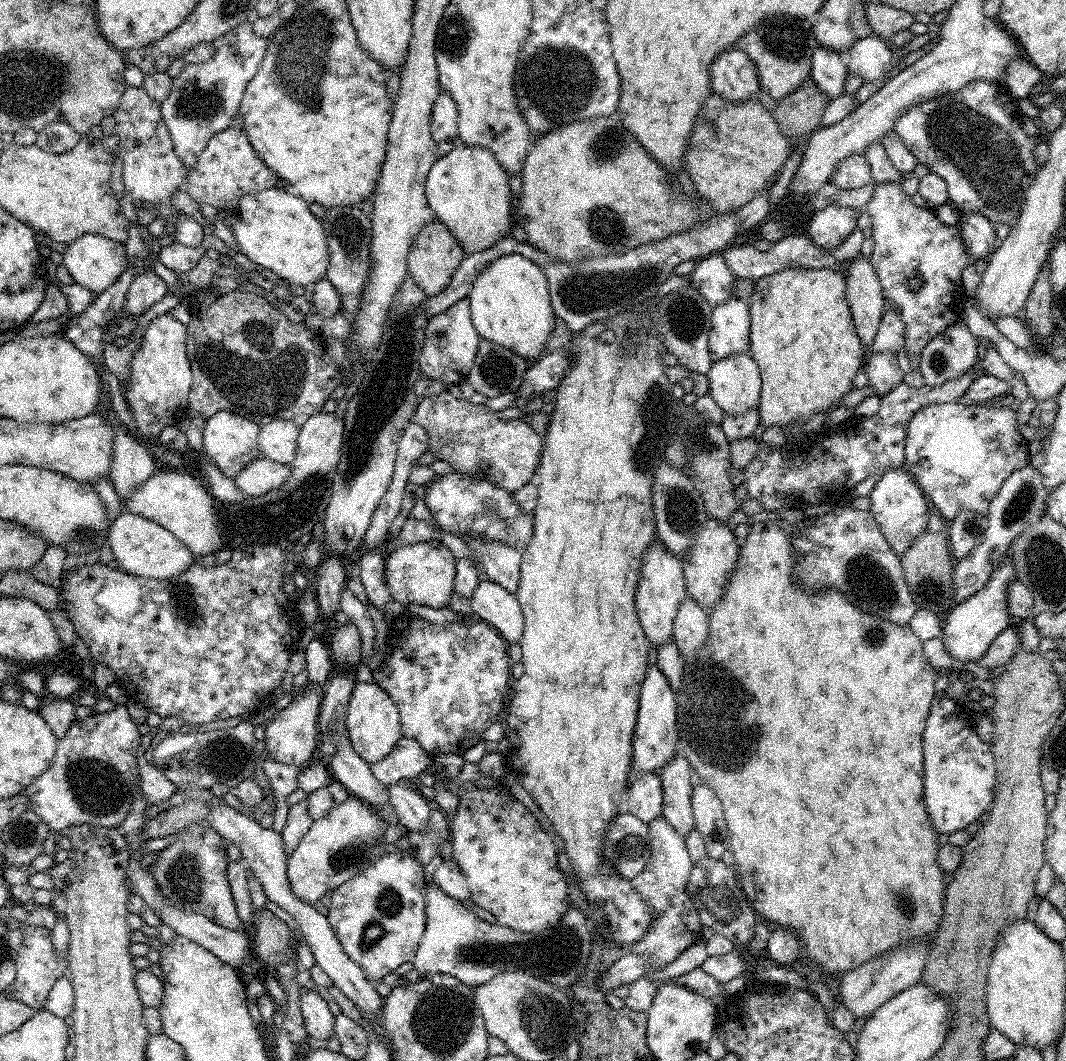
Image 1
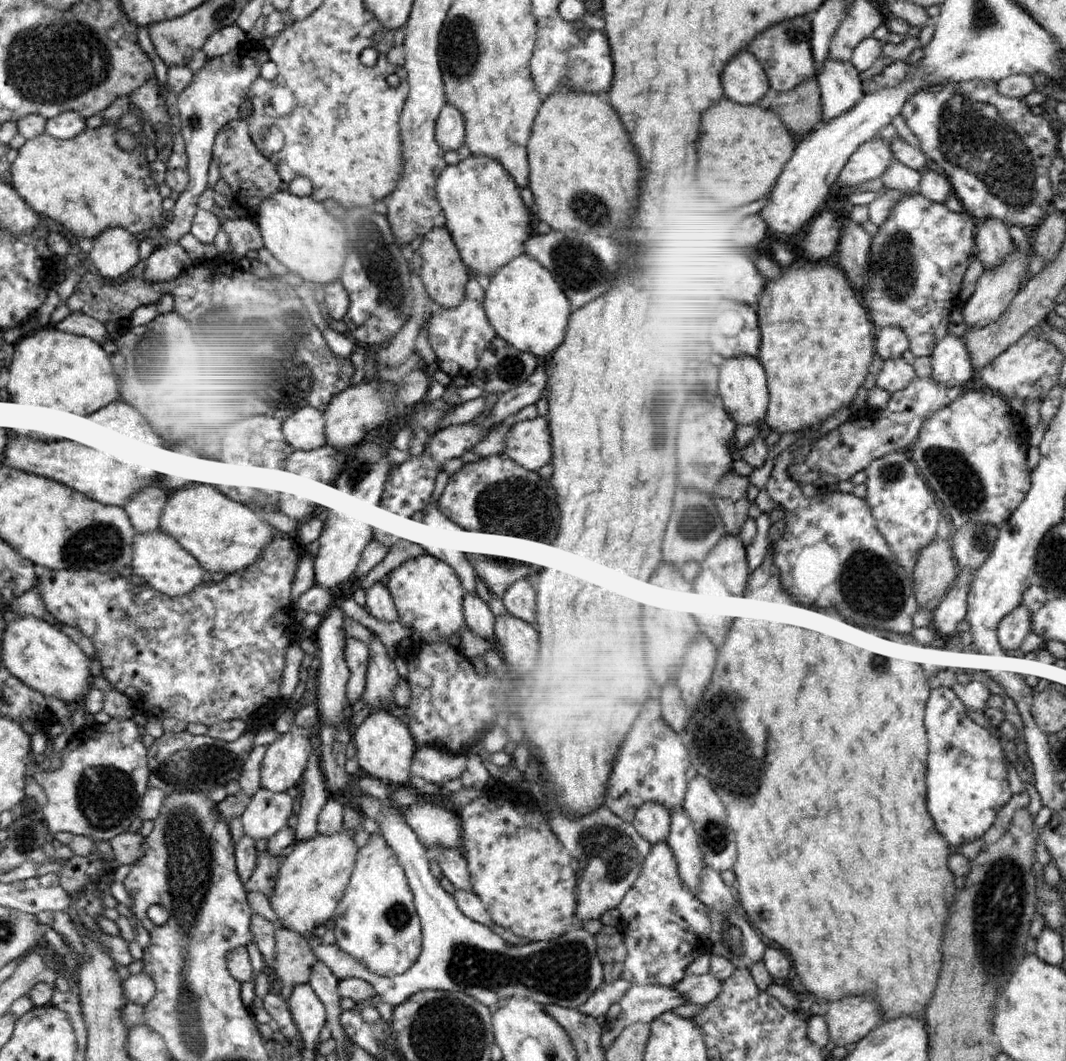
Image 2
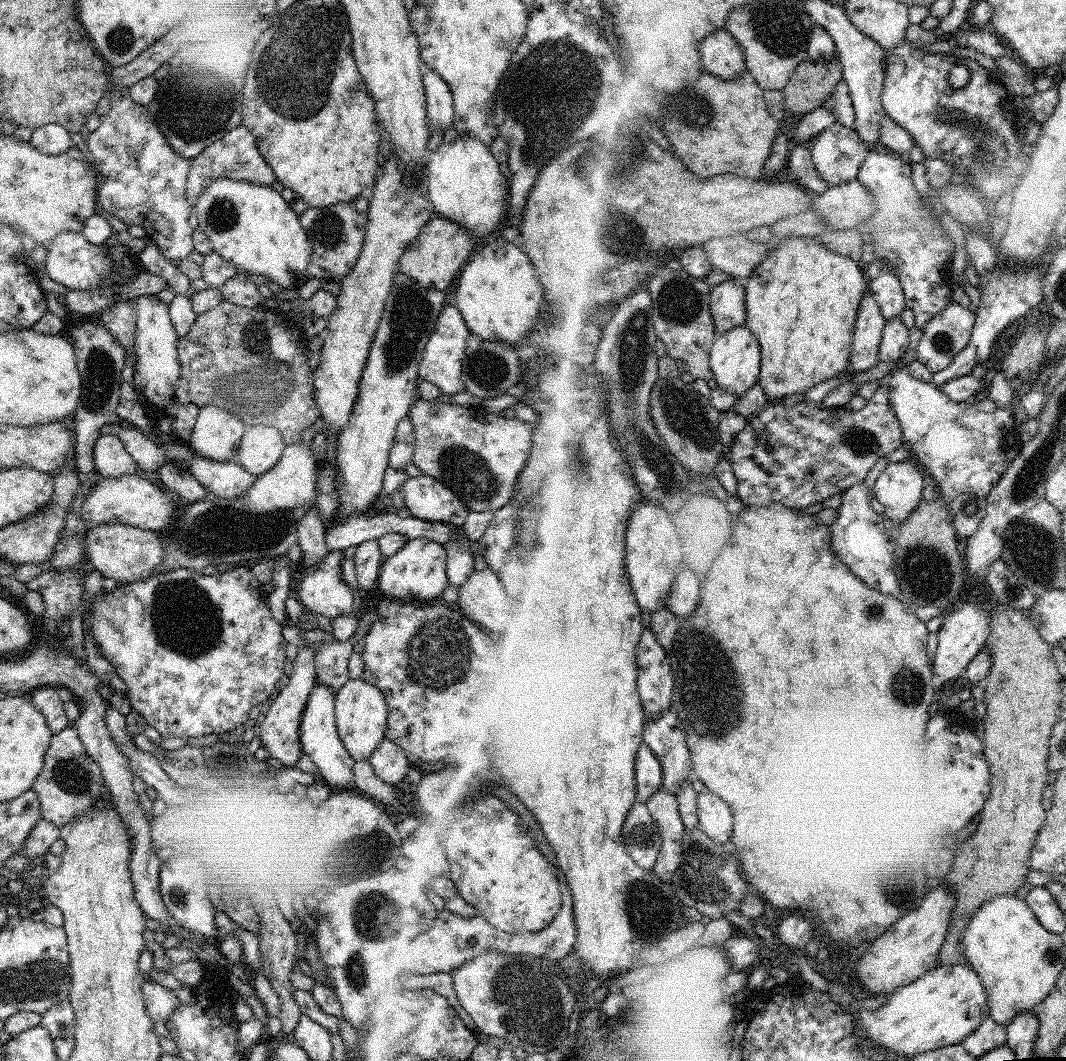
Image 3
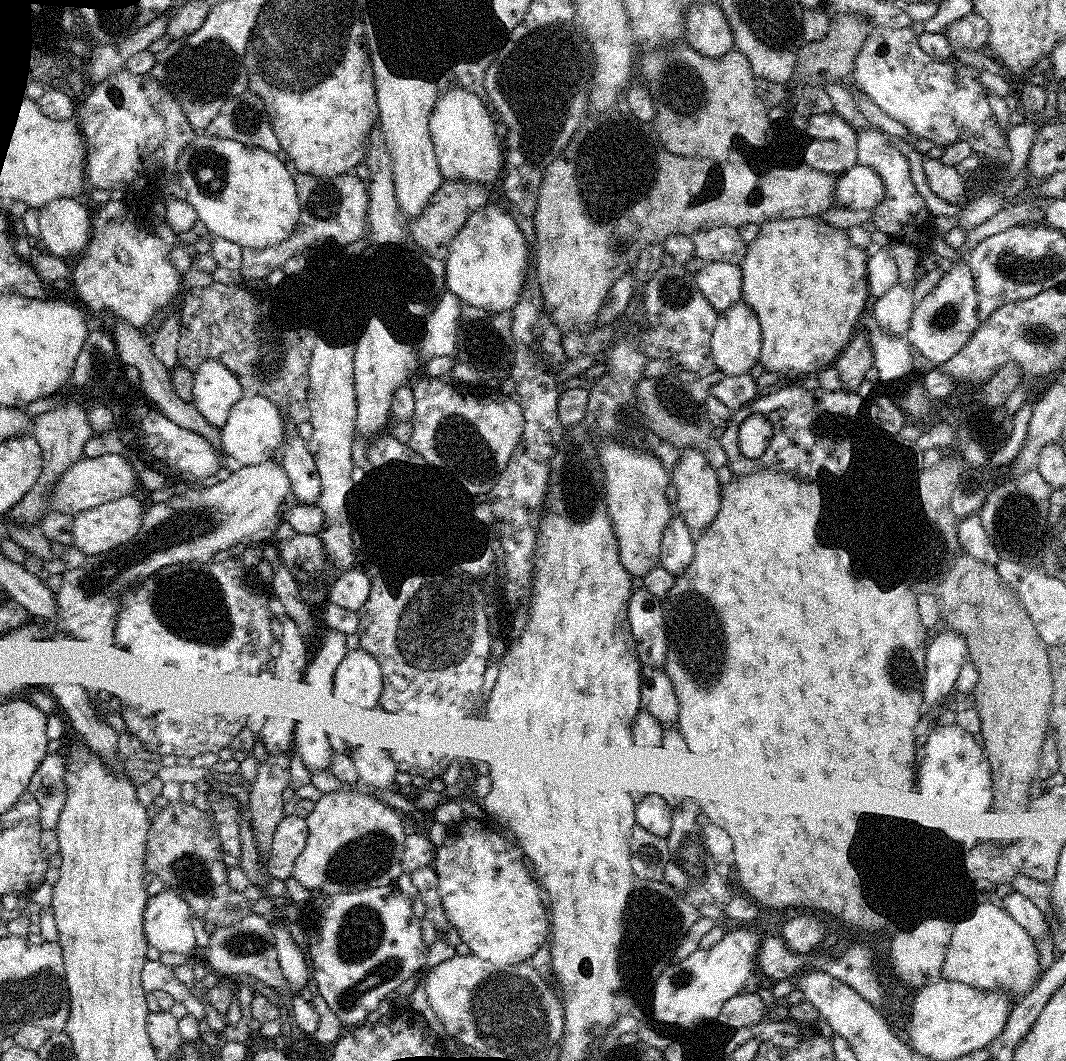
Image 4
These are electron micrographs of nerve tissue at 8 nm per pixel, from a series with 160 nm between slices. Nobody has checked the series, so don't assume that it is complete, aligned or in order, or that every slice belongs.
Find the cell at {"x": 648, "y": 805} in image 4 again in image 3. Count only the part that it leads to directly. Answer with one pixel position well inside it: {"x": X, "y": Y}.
{"x": 664, "y": 804}

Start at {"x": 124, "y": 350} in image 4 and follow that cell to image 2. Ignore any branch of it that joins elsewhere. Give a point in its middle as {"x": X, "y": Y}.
{"x": 171, "y": 261}

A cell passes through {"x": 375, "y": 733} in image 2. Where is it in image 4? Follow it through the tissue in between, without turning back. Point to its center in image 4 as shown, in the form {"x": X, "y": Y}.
{"x": 359, "y": 680}

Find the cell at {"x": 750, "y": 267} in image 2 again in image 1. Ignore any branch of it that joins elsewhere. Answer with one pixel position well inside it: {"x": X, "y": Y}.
{"x": 715, "y": 279}

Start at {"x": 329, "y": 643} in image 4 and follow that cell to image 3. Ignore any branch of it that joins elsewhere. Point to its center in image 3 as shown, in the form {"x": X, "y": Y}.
{"x": 320, "y": 739}

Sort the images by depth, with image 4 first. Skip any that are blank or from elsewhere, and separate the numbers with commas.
4, 3, 1, 2

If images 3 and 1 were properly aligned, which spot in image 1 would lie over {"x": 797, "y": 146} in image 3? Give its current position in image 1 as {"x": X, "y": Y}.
{"x": 795, "y": 153}

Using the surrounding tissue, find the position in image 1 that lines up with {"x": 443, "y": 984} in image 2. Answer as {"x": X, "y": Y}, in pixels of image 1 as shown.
{"x": 447, "y": 967}

